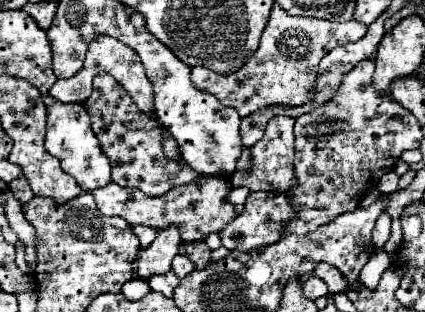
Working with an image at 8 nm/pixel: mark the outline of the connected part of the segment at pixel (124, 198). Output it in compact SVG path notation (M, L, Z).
M200 176L198 182L190 182L186 186L168 190L164 196L158 198L150 198L140 190L130 190L114 182L110 182L110 186L94 190L92 194L98 204L98 210L106 216L120 216L130 226L136 224L144 224L152 228L178 226L184 242L196 242L196 240L206 240L208 234L222 230L222 226L226 226L236 218L234 206L226 202L228 192L230 192L230 182L224 180L222 176Z

